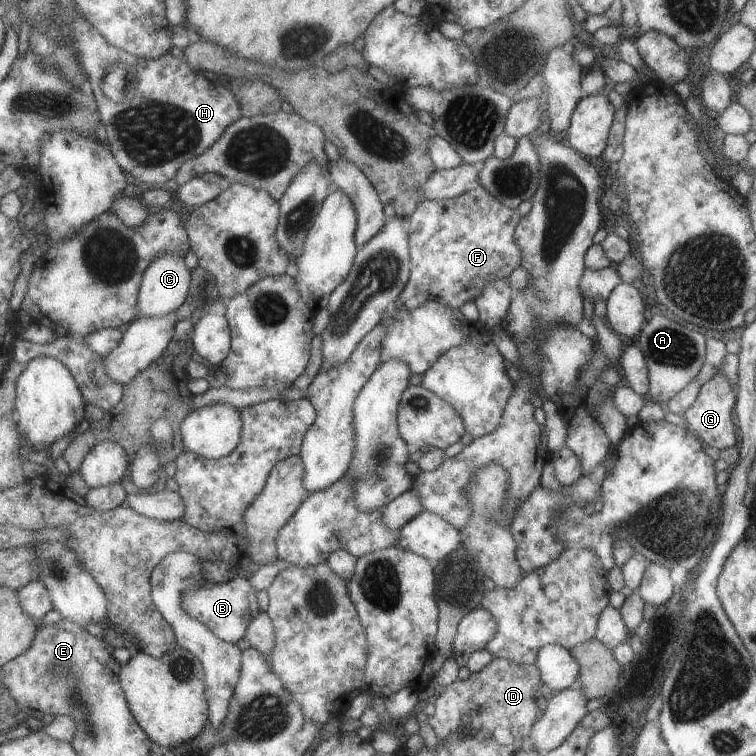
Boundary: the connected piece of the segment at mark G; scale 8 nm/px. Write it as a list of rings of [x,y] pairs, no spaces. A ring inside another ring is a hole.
[[[717,369],[716,373],[699,387],[692,406],[681,413],[683,419],[688,422],[687,430],[693,432],[703,446],[715,447],[720,451],[735,446],[735,442],[738,441],[739,437],[733,426],[733,420],[731,420],[731,410],[736,401],[735,388],[736,386],[729,384],[725,375]]]

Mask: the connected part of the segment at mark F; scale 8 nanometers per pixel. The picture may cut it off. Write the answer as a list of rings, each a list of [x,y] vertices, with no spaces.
[[[477,184],[465,194],[452,199],[427,199],[404,221],[410,232],[412,273],[398,299],[403,307],[416,309],[429,301],[441,301],[450,307],[460,308],[482,297],[490,283],[511,276],[513,270],[522,266],[522,250],[515,240],[522,212],[518,208],[505,206],[486,186]]]

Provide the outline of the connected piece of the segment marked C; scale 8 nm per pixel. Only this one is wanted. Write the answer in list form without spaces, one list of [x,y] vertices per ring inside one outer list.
[[[167,251],[159,255],[146,270],[139,297],[139,310],[143,317],[164,317],[183,306],[190,293],[192,270],[185,262],[185,255]]]

